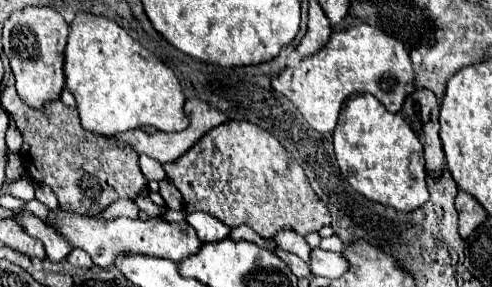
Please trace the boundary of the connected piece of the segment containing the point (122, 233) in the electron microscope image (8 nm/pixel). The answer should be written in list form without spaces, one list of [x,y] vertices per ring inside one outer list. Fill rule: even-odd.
[[[57,208],[49,212],[45,224],[59,232],[63,240],[67,240],[71,246],[85,250],[91,256],[93,264],[105,270],[115,266],[115,258],[119,258],[119,254],[147,254],[153,258],[167,258],[179,264],[183,262],[183,258],[189,258],[189,254],[197,254],[201,250],[201,242],[187,222],[165,222],[161,218],[149,218],[145,222],[129,218],[103,220],[97,216],[83,216]]]

